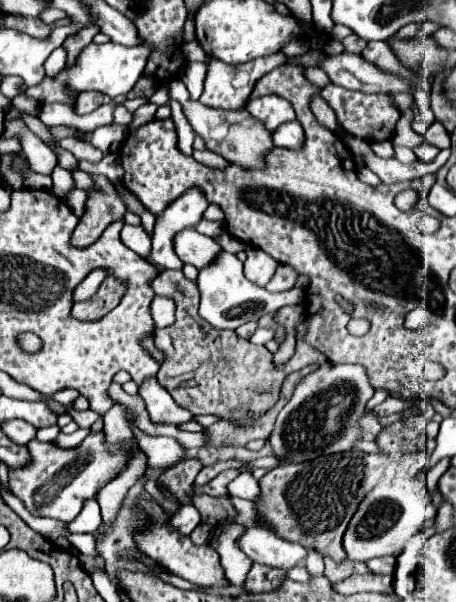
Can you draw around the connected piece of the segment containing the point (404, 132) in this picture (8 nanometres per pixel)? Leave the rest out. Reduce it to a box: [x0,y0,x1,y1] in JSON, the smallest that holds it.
[394,110,424,148]

